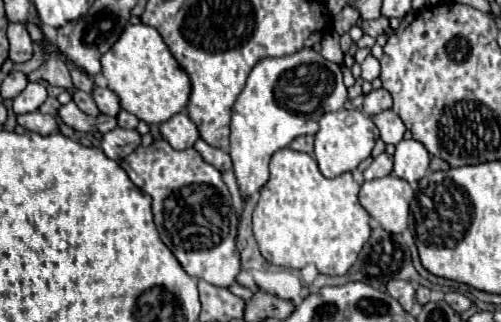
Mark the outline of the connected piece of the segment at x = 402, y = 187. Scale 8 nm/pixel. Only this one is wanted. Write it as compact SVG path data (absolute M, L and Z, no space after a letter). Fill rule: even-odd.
M395 175L365 181L359 191L359 203L393 235L408 228L409 206L414 199L415 191L410 184Z

